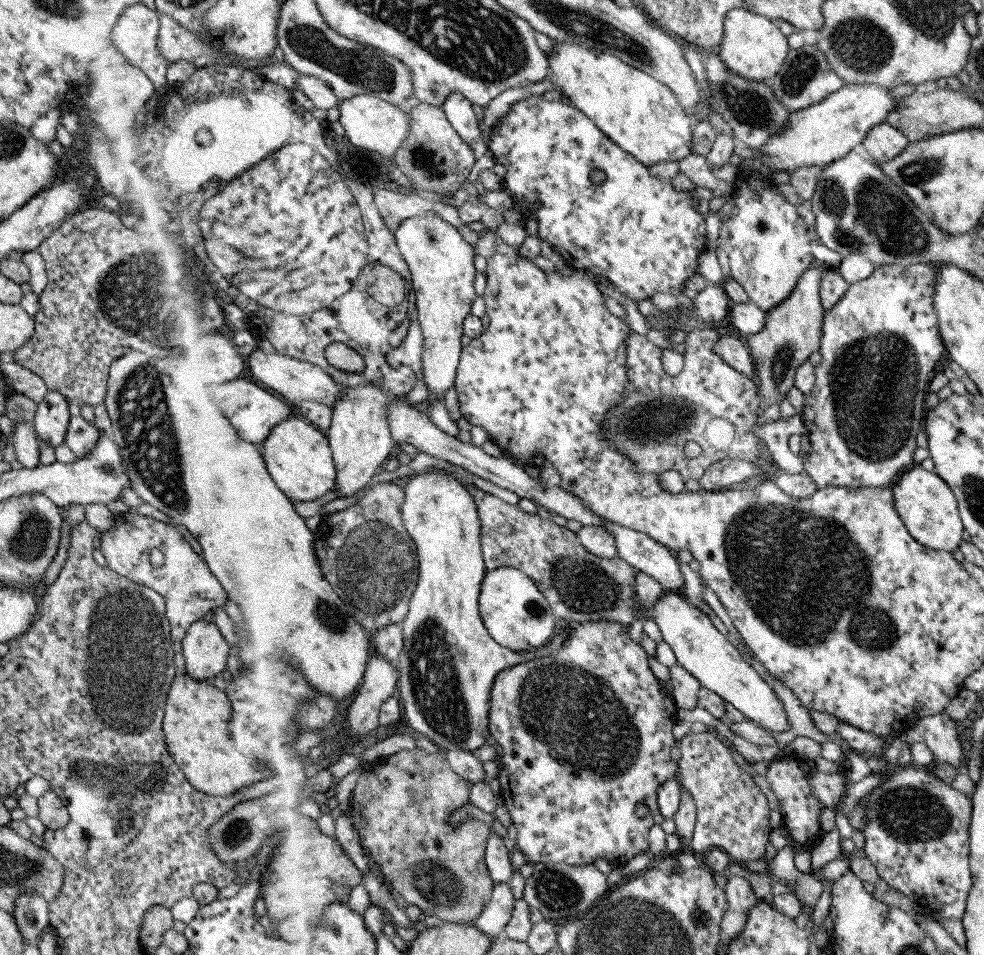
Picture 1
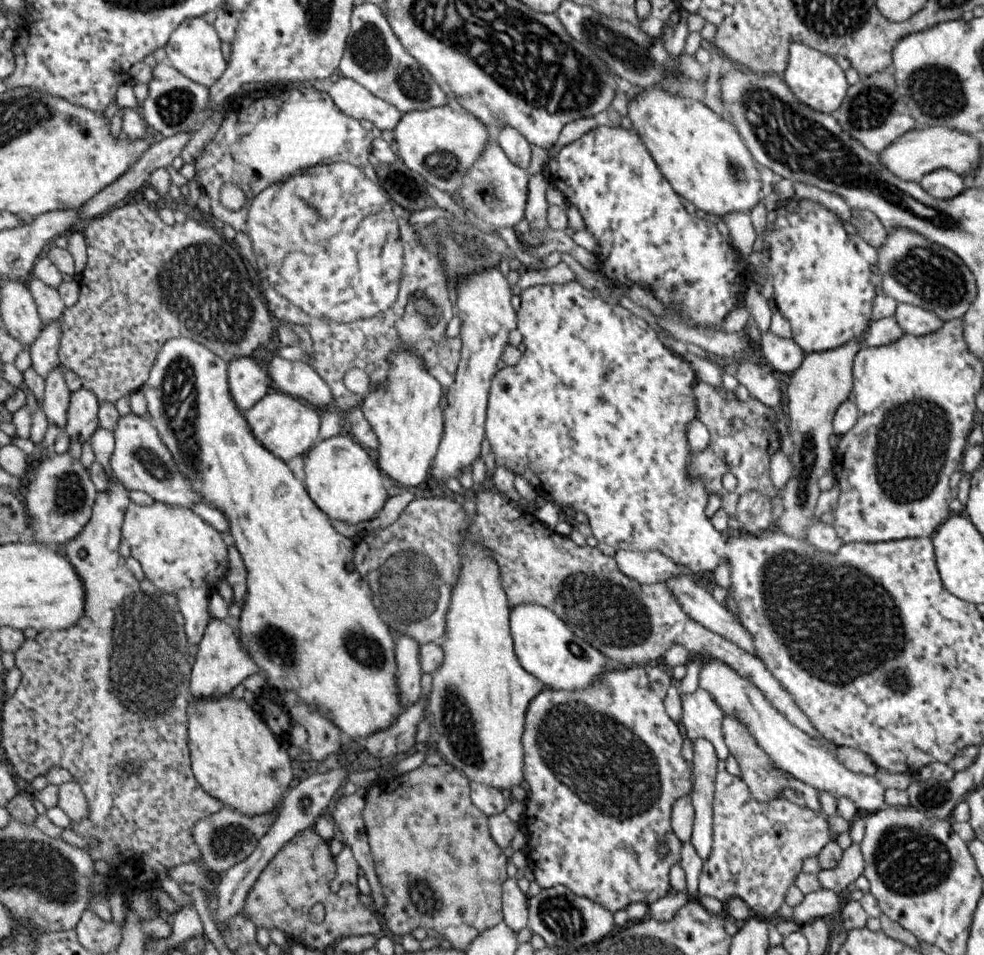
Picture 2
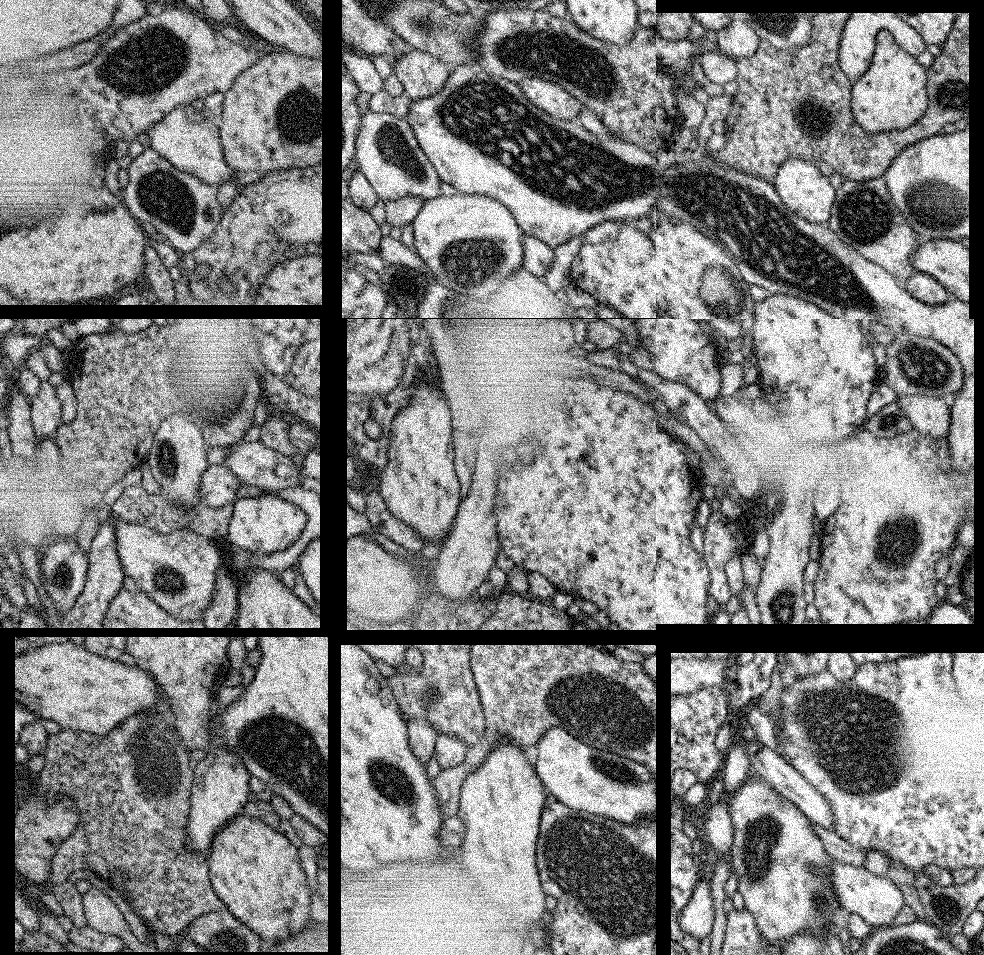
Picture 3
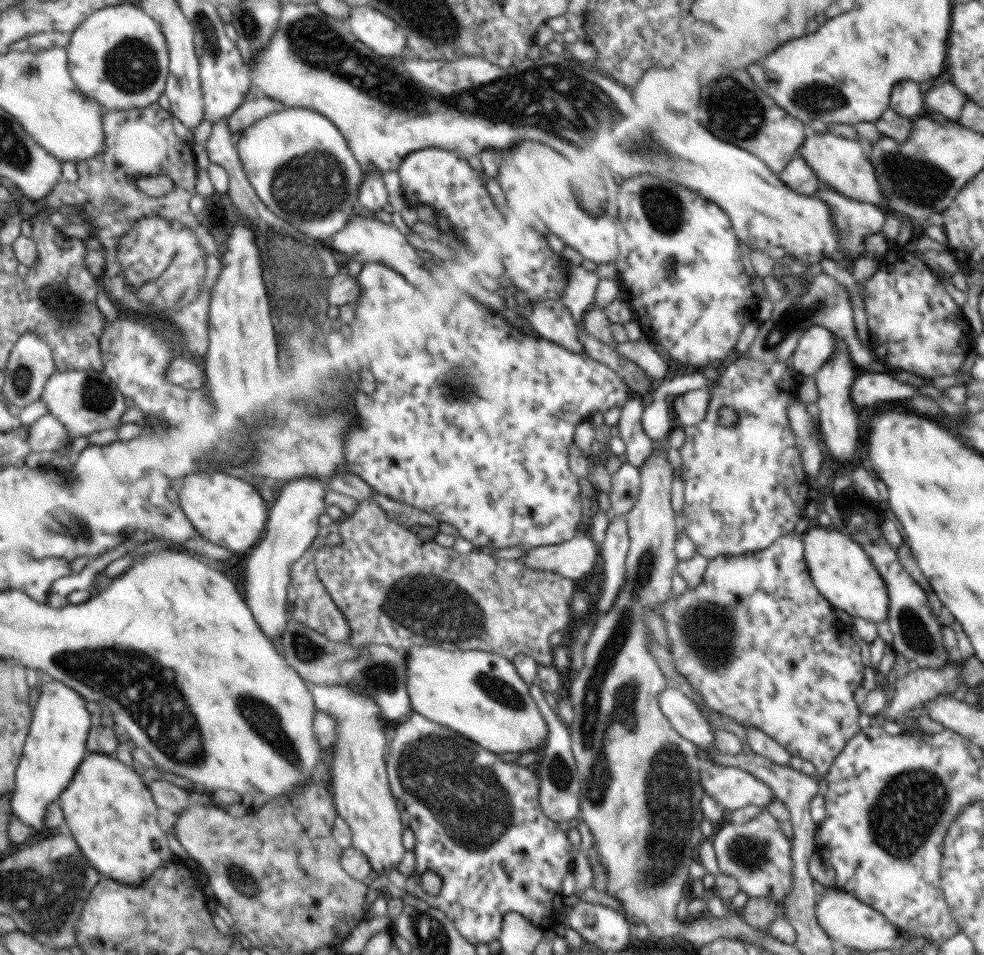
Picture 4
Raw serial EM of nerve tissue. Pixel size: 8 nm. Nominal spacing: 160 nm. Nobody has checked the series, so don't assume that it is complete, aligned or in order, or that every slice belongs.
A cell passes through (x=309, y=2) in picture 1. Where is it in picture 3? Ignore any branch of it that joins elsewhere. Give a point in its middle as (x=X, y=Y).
(x=387, y=153)

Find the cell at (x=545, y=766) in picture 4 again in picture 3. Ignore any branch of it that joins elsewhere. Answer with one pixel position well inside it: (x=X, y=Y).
(x=697, y=919)

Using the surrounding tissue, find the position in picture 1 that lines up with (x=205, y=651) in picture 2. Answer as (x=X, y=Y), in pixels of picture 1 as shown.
(x=182, y=658)

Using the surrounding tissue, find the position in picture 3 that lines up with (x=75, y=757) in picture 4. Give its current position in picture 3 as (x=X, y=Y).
(x=224, y=834)

